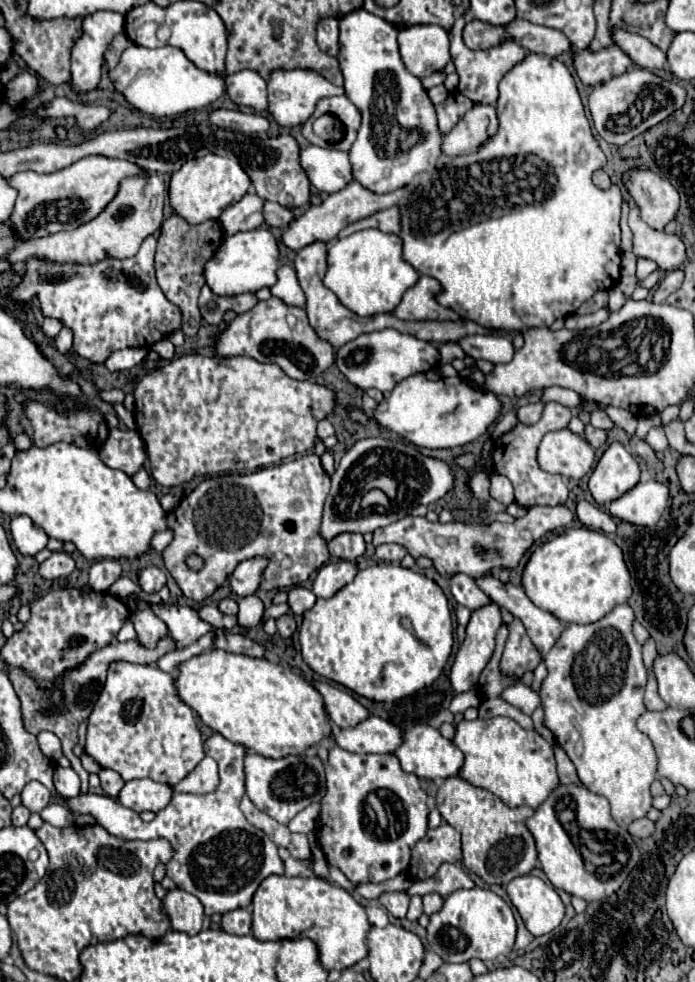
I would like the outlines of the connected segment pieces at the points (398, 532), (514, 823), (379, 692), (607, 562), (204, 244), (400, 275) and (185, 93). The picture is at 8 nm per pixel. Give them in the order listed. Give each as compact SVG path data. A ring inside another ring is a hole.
M566 505L560 507L530 507L526 517L516 519L514 523L430 523L426 517L404 517L396 523L390 523L388 527L374 531L374 545L384 543L398 543L408 549L408 553L418 557L428 557L436 571L446 577L454 577L456 573L470 575L472 579L480 579L486 575L492 575L500 569L514 569L524 553L530 549L534 541L544 537L546 533L566 527L574 521L574 511L570 511Z
M448 777L436 793L436 807L442 815L442 819L452 825L460 835L462 835L462 863L464 867L468 867L472 873L480 875L486 883L498 883L504 885L508 881L512 881L514 877L526 875L532 871L532 867L536 865L536 847L534 847L534 839L530 835L530 831L526 829L524 821L534 813L534 809L530 809L528 805L520 805L520 807L508 807L506 803L502 803L500 797L496 797L494 793L486 791L486 789L478 789L472 787L470 783L466 783L460 777Z
M378 563L374 567L358 571L354 581L344 585L336 595L332 595L330 599L318 599L316 605L304 613L304 621L302 621L302 627L300 627L302 657L310 665L310 669L316 671L318 675L326 677L326 679L332 679L332 681L352 689L354 693L358 693L366 699L372 699L372 701L396 701L396 699L402 699L406 695L412 695L412 693L416 693L424 687L432 685L440 677L440 673L442 673L442 669L444 669L444 665L446 665L446 661L452 653L452 643L454 643L454 639L452 639L452 617L450 617L450 609L448 609L448 599L442 593L442 589L432 579L424 577L422 573L416 573L416 571L406 569L402 565L396 565L396 563Z
M588 527L566 529L538 545L526 563L522 587L536 607L550 611L562 623L596 623L632 597L630 573L622 549L602 531Z
M172 215L162 223L162 231L158 237L158 249L156 249L156 277L168 301L172 301L182 311L182 333L186 337L196 335L200 327L202 315L198 311L198 295L204 285L202 267L214 255L216 247L220 247L222 239L224 239L224 233L218 221L190 225L180 215Z
M364 229L338 239L328 247L328 271L324 285L360 317L392 313L404 291L418 281L416 269L402 259L402 239L392 233Z
M132 45L122 53L120 63L110 69L108 75L116 91L122 93L132 107L154 117L176 117L192 109L208 107L224 93L222 77L200 71L180 49L170 45L160 49Z

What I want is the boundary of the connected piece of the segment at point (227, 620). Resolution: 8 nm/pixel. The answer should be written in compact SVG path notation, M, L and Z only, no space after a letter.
M204 605L204 607L198 609L198 613L200 613L200 617L202 617L204 621L208 621L214 629L222 629L222 627L230 629L230 627L236 625L236 617L234 617L234 615L232 615L232 617L222 615L216 605Z

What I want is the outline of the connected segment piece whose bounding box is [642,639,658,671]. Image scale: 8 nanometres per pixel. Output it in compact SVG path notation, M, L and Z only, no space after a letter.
M646 639L646 643L642 645L642 651L644 651L644 665L646 665L648 671L652 671L652 669L650 669L652 659L658 655L658 653L656 653L656 645L654 645L654 641L652 641L652 639Z

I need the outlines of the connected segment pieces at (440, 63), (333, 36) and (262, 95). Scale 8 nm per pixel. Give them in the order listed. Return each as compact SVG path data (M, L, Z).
M412 25L400 29L398 45L406 69L418 79L442 71L450 61L448 31L438 25Z
M322 17L318 21L318 45L324 53L336 57L338 55L338 19Z
M238 71L234 75L226 75L226 91L236 105L252 107L262 113L268 109L266 99L266 81L256 71Z

